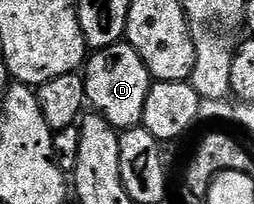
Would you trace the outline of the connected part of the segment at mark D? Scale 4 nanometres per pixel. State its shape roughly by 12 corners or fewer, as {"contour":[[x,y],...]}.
{"contour":[[121,40],[82,67],[87,105],[116,131],[143,123],[154,79]]}

